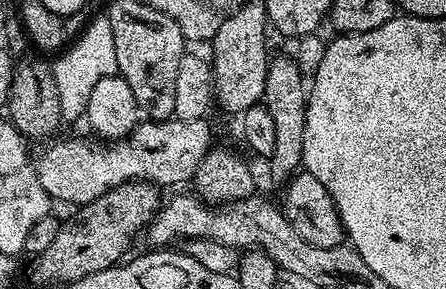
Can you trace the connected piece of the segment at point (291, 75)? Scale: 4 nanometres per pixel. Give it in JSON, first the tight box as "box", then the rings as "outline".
{"box":[262,55,308,182],"outline":[[[273,55],[269,59],[262,104],[270,112],[275,127],[275,145],[270,157],[272,176],[280,180],[279,182],[284,182],[301,171],[304,163],[302,142],[306,138],[306,110],[308,109],[306,76],[300,73],[299,66],[290,57]]]}

